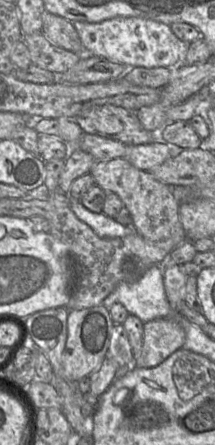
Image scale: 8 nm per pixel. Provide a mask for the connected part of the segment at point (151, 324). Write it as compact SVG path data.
M159 318L144 323L142 351L134 365L140 368L158 366L183 348L185 339L185 331L176 318Z

